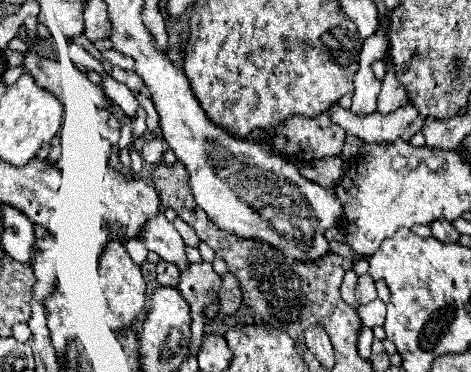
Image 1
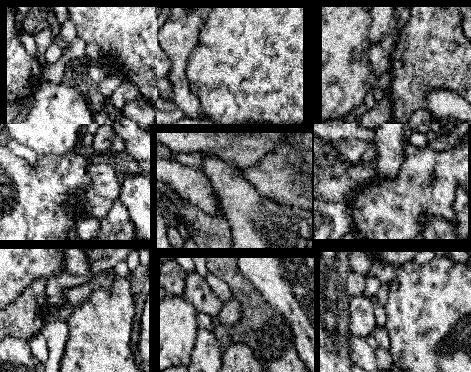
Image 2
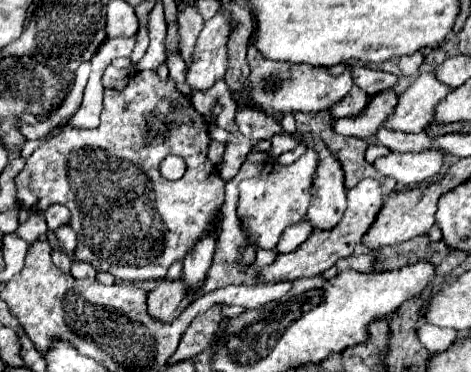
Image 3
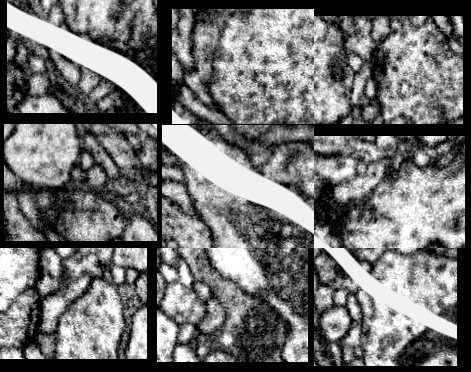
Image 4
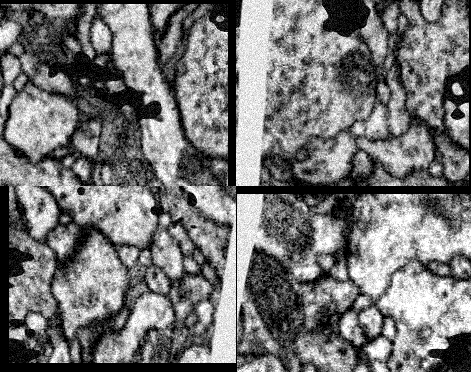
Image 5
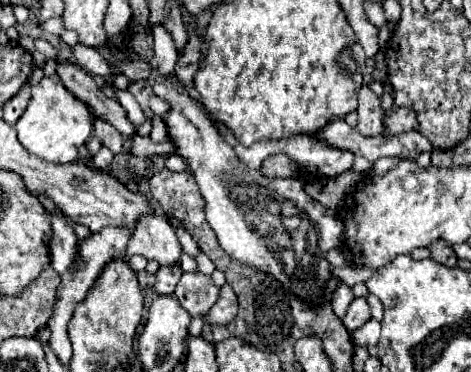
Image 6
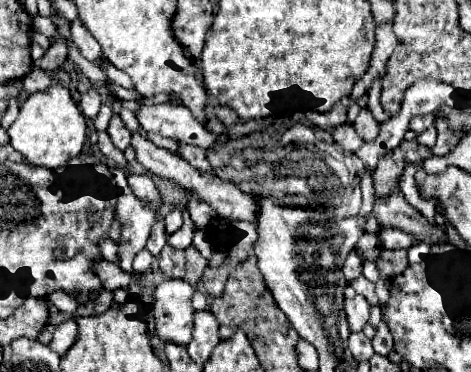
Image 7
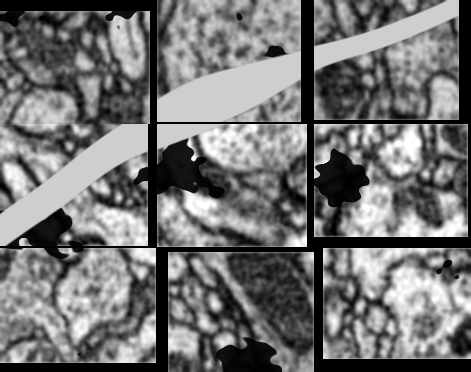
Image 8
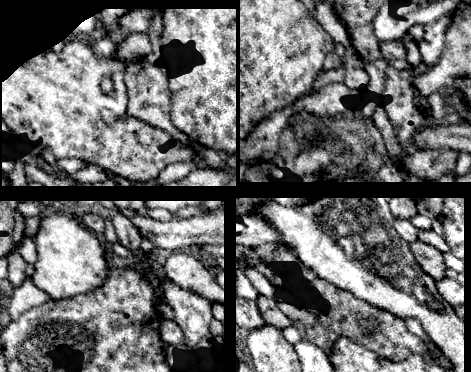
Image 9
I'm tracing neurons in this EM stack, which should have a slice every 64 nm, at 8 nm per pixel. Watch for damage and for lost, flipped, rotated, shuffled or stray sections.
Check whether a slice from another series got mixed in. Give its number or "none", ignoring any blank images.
3

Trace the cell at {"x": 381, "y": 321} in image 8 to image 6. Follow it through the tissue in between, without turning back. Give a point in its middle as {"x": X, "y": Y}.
{"x": 359, "y": 312}

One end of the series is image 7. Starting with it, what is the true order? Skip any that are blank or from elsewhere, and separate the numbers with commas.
7, 9, 2, 4, 6, 1, 5, 8

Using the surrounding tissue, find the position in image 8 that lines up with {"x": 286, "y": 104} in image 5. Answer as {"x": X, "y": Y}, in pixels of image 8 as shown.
{"x": 270, "y": 115}

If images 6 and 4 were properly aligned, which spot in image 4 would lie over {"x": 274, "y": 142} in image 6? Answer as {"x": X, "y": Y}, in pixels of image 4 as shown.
{"x": 281, "y": 139}

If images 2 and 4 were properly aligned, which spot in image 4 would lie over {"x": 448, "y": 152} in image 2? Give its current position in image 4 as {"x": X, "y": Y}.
{"x": 448, "y": 165}

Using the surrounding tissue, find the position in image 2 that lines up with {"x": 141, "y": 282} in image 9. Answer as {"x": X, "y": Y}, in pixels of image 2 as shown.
{"x": 95, "y": 174}

